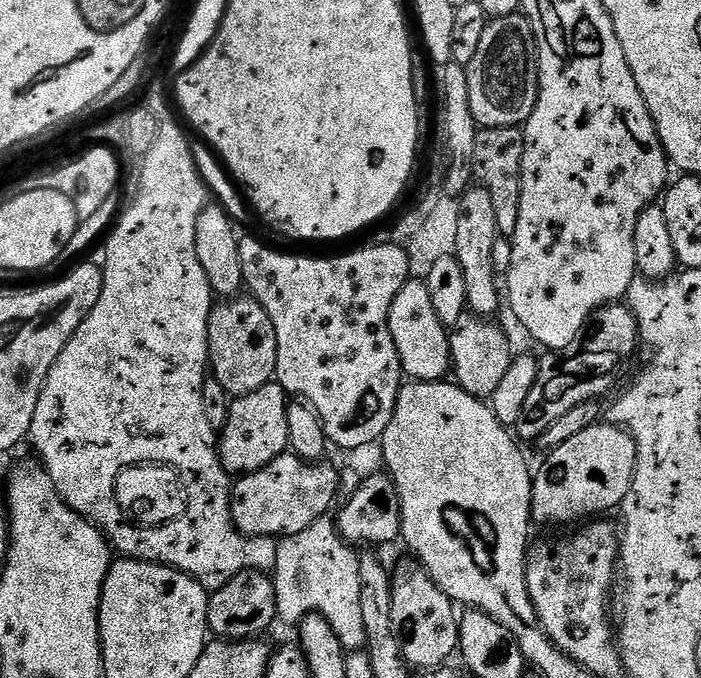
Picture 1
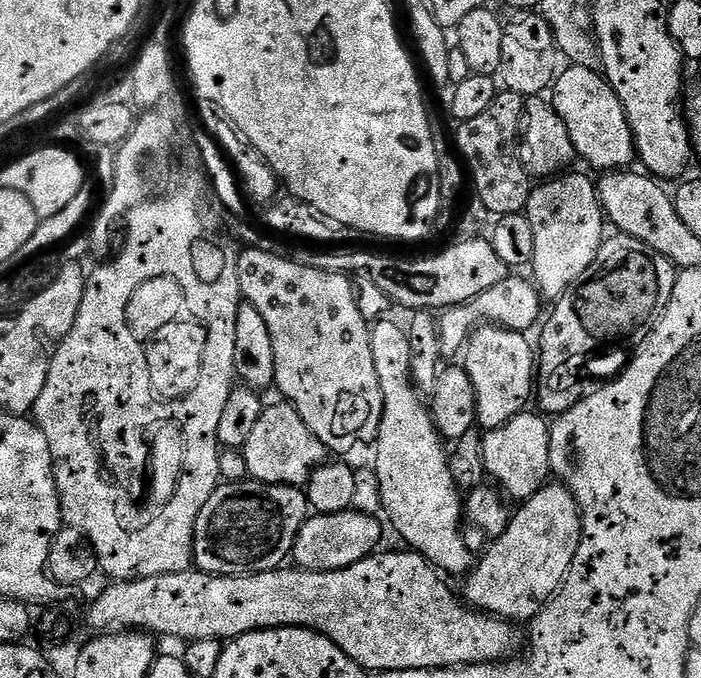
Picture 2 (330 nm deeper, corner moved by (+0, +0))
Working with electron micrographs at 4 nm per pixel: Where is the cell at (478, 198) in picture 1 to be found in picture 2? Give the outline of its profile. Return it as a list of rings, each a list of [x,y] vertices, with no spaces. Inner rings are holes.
[[[481,324],[469,336],[462,352],[462,366],[470,374],[470,382],[474,382],[474,398],[478,398],[476,423],[481,429],[502,426],[533,403],[538,352],[528,339],[525,333],[500,324]]]

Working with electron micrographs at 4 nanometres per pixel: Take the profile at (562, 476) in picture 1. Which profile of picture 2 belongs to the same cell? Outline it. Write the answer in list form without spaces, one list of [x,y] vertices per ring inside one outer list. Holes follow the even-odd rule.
[[[559,482],[545,484],[538,494],[513,511],[512,521],[504,533],[489,543],[492,545],[485,550],[484,556],[482,552],[476,567],[467,573],[463,581],[463,599],[471,607],[504,620],[535,620],[564,585],[581,538],[580,503],[576,495]]]

